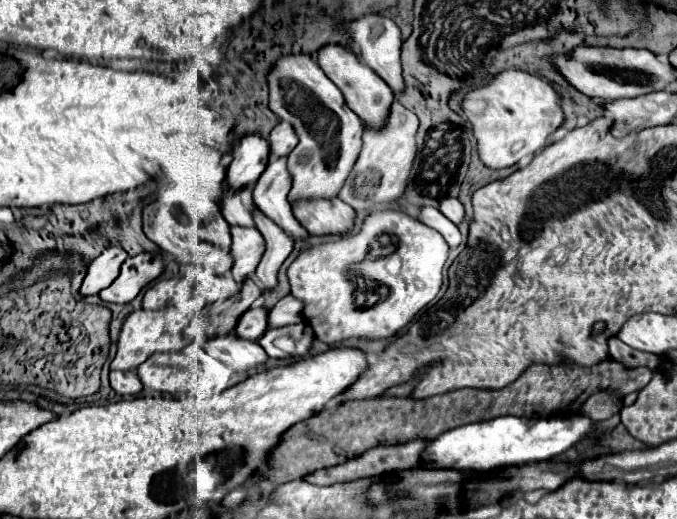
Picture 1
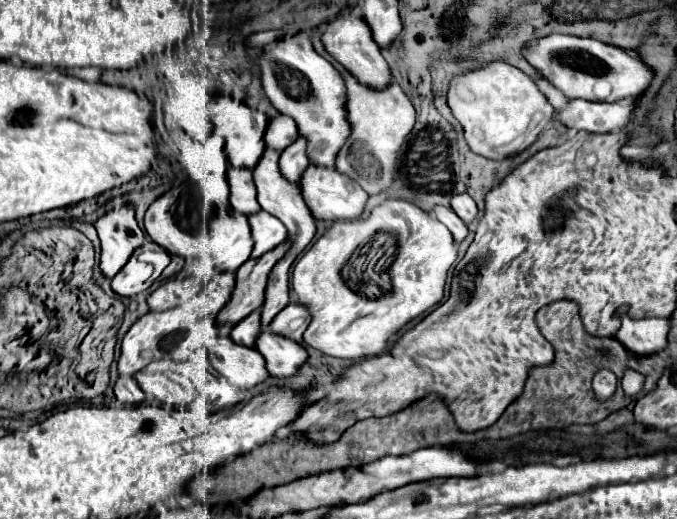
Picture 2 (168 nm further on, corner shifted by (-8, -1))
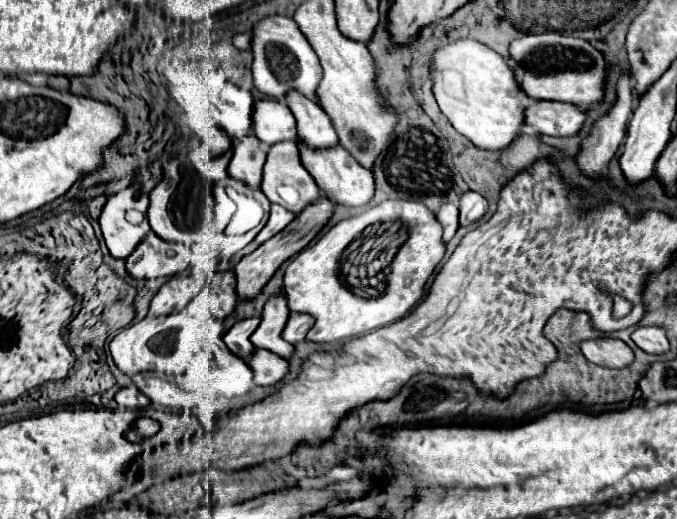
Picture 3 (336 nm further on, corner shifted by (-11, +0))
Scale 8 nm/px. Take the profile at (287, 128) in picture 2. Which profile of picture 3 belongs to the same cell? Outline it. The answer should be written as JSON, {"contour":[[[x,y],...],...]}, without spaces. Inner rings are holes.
{"contour":[[[261,100],[255,102],[253,132],[261,142],[273,146],[281,140],[297,140],[297,122],[283,102]]]}

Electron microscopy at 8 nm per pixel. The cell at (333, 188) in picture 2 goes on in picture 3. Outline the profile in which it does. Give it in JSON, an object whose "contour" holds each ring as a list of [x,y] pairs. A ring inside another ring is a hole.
{"contour":[[[299,144],[299,154],[301,154],[301,164],[307,168],[307,172],[313,176],[315,184],[321,190],[321,196],[331,200],[335,206],[367,206],[373,198],[375,192],[375,178],[369,170],[365,170],[363,166],[359,166],[349,152],[345,152],[345,148],[341,148],[339,144],[327,150],[311,150],[311,148],[303,148]]]}

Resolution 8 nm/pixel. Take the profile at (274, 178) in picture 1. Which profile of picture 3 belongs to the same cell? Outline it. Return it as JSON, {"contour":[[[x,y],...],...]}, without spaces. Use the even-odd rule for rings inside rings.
{"contour":[[[299,92],[287,94],[287,104],[297,120],[299,142],[307,148],[329,148],[337,142],[337,134],[323,108]]]}

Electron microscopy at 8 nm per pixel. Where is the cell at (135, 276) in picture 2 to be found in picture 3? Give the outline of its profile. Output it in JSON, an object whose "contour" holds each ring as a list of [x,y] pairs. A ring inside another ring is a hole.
{"contour":[[[149,232],[135,252],[125,260],[125,270],[137,280],[173,276],[189,266],[189,250],[183,244],[171,244]]]}

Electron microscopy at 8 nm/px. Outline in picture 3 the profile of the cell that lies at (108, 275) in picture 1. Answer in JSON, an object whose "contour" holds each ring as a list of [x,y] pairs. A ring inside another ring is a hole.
{"contour":[[[137,186],[117,192],[103,206],[99,224],[105,244],[113,258],[125,260],[139,246],[143,236],[147,236],[147,232],[151,230],[147,220],[143,220],[137,226],[125,220],[127,210],[147,210],[147,206],[149,206],[149,198],[141,194]]]}

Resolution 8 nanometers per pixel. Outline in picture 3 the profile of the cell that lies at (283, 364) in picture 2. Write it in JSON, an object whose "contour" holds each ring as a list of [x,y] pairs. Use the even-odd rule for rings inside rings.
{"contour":[[[263,348],[253,352],[249,364],[255,372],[255,384],[259,386],[275,386],[289,372],[289,360],[283,360],[283,356],[275,356],[275,352],[267,352]]]}

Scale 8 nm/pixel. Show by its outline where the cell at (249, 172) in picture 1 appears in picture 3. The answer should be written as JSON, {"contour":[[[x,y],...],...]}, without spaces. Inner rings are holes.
{"contour":[[[239,88],[227,92],[229,94],[221,96],[219,104],[219,120],[223,120],[221,126],[231,138],[247,138],[251,134],[251,114],[255,98],[251,92]]]}

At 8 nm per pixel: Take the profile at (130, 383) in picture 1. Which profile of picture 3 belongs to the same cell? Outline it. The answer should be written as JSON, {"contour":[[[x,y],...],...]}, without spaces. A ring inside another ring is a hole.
{"contour":[[[135,386],[121,388],[121,390],[115,394],[115,402],[117,402],[119,406],[125,406],[125,408],[145,408],[145,406],[149,406],[147,396],[143,396]]]}

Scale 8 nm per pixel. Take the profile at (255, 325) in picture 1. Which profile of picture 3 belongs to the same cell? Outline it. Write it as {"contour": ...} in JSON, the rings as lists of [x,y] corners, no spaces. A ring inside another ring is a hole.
{"contour":[[[245,318],[245,320],[241,320],[241,322],[237,322],[227,334],[225,334],[225,344],[227,344],[227,348],[233,352],[233,354],[237,354],[237,356],[241,356],[241,358],[249,358],[251,354],[253,354],[253,350],[255,350],[255,346],[251,344],[251,334],[255,332],[255,328],[259,326],[259,318]]]}

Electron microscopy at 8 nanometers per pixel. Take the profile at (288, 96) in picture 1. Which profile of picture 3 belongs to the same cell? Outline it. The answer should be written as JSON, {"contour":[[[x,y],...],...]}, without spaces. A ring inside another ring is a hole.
{"contour":[[[269,16],[261,20],[253,28],[253,80],[255,88],[263,92],[269,98],[275,98],[279,102],[285,102],[287,92],[297,90],[309,100],[315,100],[319,104],[319,98],[315,96],[315,88],[319,88],[319,80],[323,76],[319,68],[319,58],[315,56],[315,50],[299,30],[293,18],[285,16]]]}

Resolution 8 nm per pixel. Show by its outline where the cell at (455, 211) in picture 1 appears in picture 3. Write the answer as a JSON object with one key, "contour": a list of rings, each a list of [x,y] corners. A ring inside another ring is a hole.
{"contour":[[[467,190],[463,196],[461,196],[461,202],[459,202],[459,224],[461,226],[467,226],[471,222],[479,222],[483,218],[483,214],[487,212],[487,200],[473,192],[473,190]]]}

